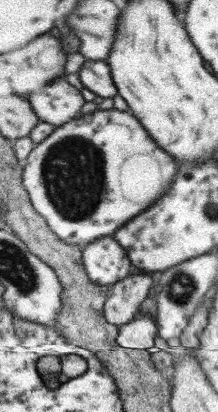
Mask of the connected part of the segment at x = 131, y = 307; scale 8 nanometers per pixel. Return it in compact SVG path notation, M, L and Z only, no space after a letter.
M143 272L128 275L127 278L111 285L104 304L106 321L118 328L131 322L140 314L141 302L148 297L152 284L154 282L151 276Z

